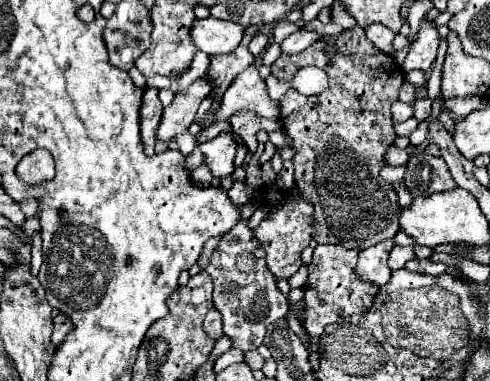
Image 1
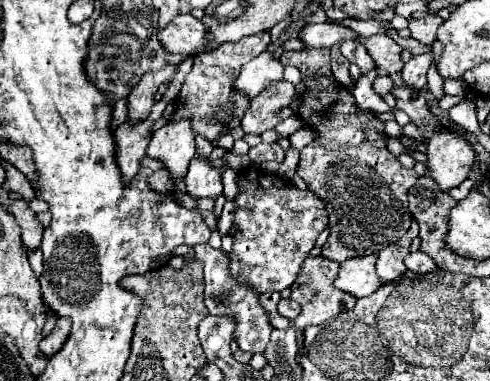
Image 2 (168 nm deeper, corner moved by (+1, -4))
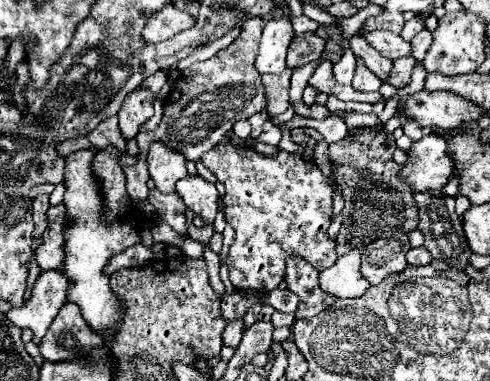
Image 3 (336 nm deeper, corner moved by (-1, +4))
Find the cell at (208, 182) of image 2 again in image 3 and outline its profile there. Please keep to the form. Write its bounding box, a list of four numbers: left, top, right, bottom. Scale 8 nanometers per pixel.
[177,176,217,226]

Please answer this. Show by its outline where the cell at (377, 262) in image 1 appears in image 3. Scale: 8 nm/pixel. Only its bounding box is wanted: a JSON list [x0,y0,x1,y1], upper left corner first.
[319,250,371,298]

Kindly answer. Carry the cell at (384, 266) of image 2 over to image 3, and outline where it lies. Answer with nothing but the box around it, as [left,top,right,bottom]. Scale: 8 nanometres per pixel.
[361,234,409,284]

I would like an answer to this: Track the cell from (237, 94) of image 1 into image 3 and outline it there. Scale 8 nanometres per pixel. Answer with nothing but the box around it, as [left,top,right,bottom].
[255,14,295,72]

